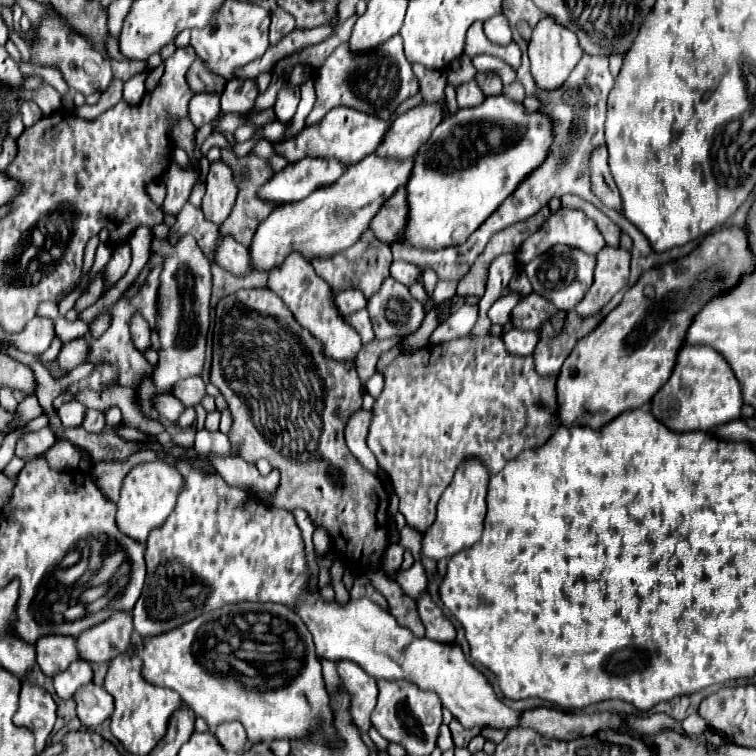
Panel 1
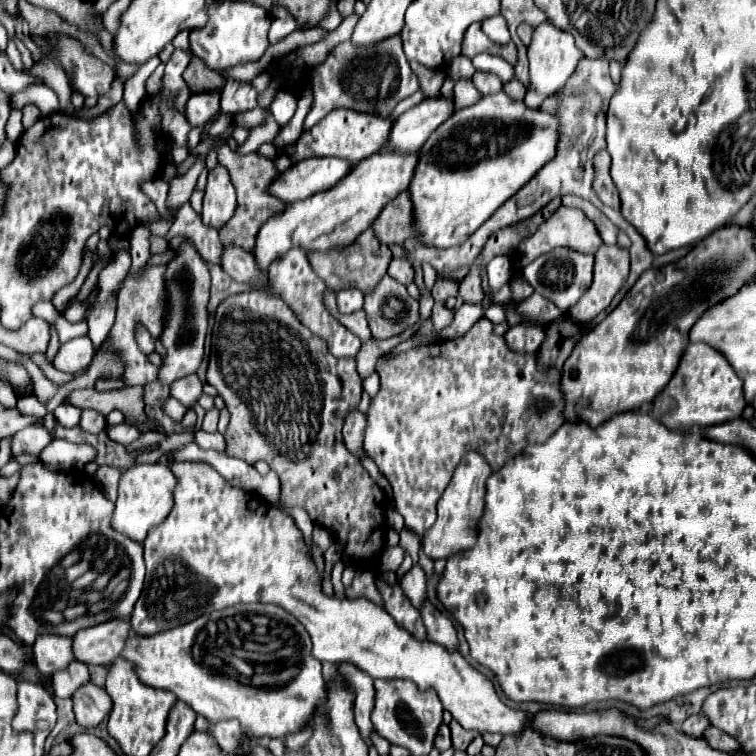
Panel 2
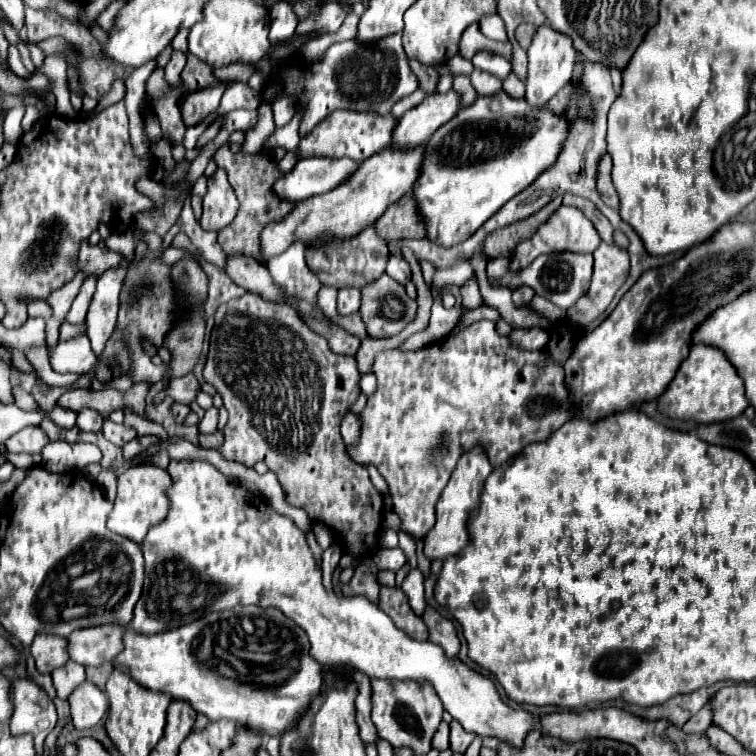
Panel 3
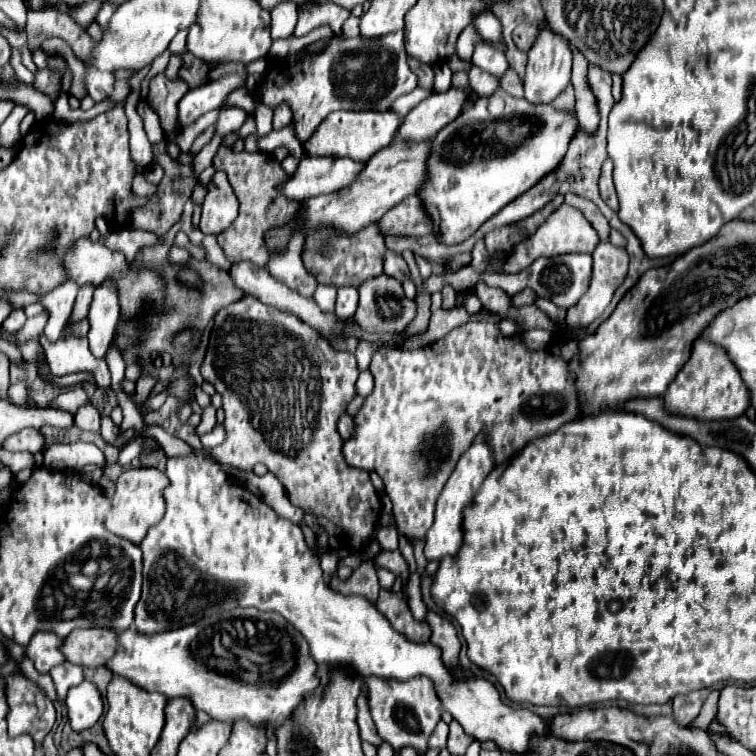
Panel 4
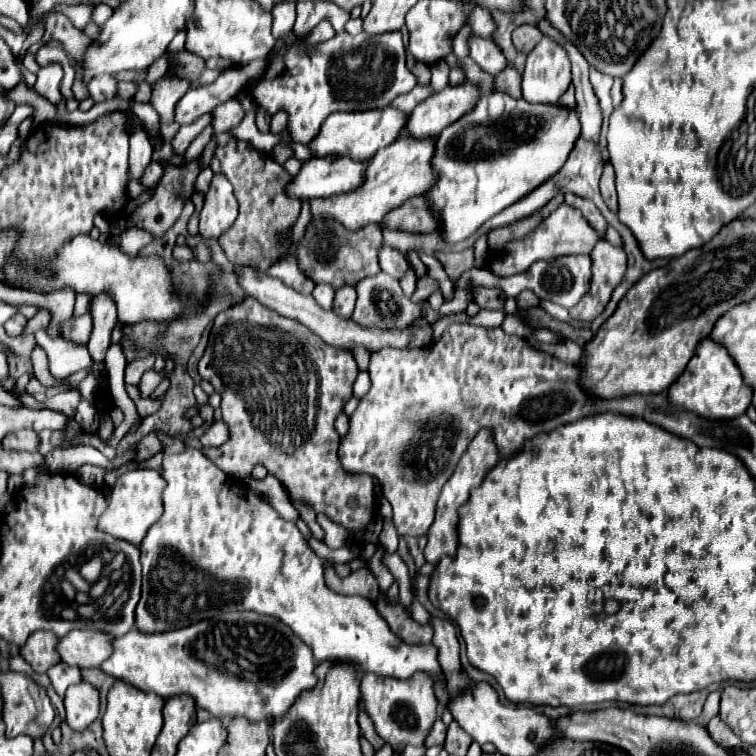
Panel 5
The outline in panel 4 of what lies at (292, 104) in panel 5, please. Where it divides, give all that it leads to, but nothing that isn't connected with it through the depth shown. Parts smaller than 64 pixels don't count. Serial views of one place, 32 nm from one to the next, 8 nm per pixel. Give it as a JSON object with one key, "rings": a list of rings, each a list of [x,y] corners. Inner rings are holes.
{"rings":[[[394,32],[390,36],[380,36],[376,40],[366,38],[348,38],[348,40],[332,40],[324,52],[312,58],[302,58],[292,54],[288,58],[294,76],[286,76],[286,72],[272,72],[264,78],[258,88],[258,98],[262,104],[274,108],[282,100],[286,100],[294,112],[296,136],[298,140],[308,140],[308,136],[316,130],[320,120],[334,110],[390,110],[392,102],[408,92],[412,92],[416,84],[416,76],[408,68],[402,32]]]}

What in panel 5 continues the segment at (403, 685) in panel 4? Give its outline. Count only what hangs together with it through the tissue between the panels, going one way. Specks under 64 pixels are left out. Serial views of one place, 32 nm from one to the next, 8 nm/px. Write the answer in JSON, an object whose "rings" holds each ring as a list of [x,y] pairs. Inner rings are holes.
{"rings":[[[364,674],[362,678],[362,704],[370,714],[376,732],[384,738],[392,748],[400,746],[416,746],[424,748],[424,740],[432,730],[432,724],[438,720],[438,706],[434,694],[434,682],[426,674],[416,674],[408,680],[388,680],[376,674]]]}

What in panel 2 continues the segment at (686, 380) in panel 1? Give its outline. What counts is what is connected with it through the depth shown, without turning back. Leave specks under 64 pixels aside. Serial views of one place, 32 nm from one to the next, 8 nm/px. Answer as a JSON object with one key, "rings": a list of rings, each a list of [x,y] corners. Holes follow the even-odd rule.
{"rings":[[[688,344],[672,380],[652,402],[652,416],[672,430],[706,430],[720,422],[740,418],[744,410],[742,382],[728,360],[708,344]]]}

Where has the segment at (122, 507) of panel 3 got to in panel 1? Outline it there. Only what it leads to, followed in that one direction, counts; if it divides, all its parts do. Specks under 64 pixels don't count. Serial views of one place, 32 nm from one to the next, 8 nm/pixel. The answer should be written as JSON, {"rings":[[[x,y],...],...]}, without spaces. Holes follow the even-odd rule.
{"rings":[[[164,460],[134,466],[124,478],[120,490],[116,514],[118,528],[138,542],[148,540],[148,532],[152,532],[152,528],[160,528],[160,524],[164,524],[164,520],[172,514],[172,508],[176,508],[176,496],[180,494],[180,488],[184,488],[184,476],[180,476],[176,468]]]}

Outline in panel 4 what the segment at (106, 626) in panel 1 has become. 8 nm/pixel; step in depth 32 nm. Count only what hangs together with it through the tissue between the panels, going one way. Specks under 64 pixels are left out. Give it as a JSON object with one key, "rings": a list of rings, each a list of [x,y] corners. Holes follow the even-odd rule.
{"rings":[[[88,628],[88,630],[76,630],[70,632],[64,638],[64,656],[72,664],[80,666],[102,666],[106,664],[118,644],[120,632],[112,632],[112,628]]]}

